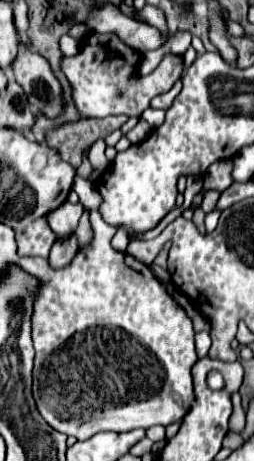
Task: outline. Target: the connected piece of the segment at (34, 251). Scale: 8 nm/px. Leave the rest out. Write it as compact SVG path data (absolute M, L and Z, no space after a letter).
M36 219L24 231L18 231L16 233L18 253L20 255L40 255L40 257L48 257L48 251L52 247L54 239L56 239L56 235L48 227L46 219Z

